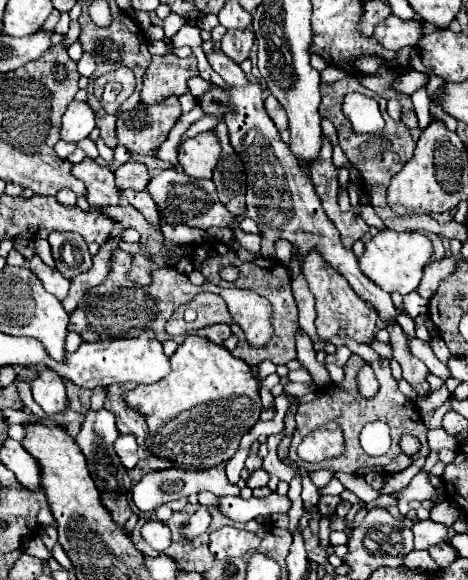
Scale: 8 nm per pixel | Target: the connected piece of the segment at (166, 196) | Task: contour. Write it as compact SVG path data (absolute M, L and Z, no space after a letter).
M162 170L152 176L152 180L148 184L148 192L168 222L196 226L200 230L208 230L210 226L224 226L224 228L232 230L232 240L240 248L246 248L256 254L260 252L260 234L246 234L238 226L236 216L232 216L226 210L226 206L218 200L218 192L216 192L212 180L194 180L194 178L188 178L182 170Z

